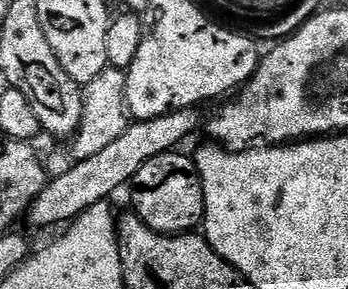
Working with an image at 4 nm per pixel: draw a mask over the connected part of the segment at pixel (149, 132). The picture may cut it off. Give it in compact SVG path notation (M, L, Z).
M181 108L175 112L164 114L160 118L152 118L151 120L134 120L130 122L124 134L116 142L109 143L100 154L95 154L87 160L79 160L71 163L71 168L59 171L58 176L51 179L45 186L44 190L35 198L28 213L28 221L34 228L50 228L53 224L62 224L61 226L69 225L71 222L78 219L80 214L84 214L92 206L109 201L110 195L113 192L118 192L127 187L130 181L133 180L136 170L140 170L140 166L144 166L144 162L148 162L152 158L156 158L165 152L175 151L182 143L197 130L198 127L203 127L204 116L202 120L201 111L198 108Z

